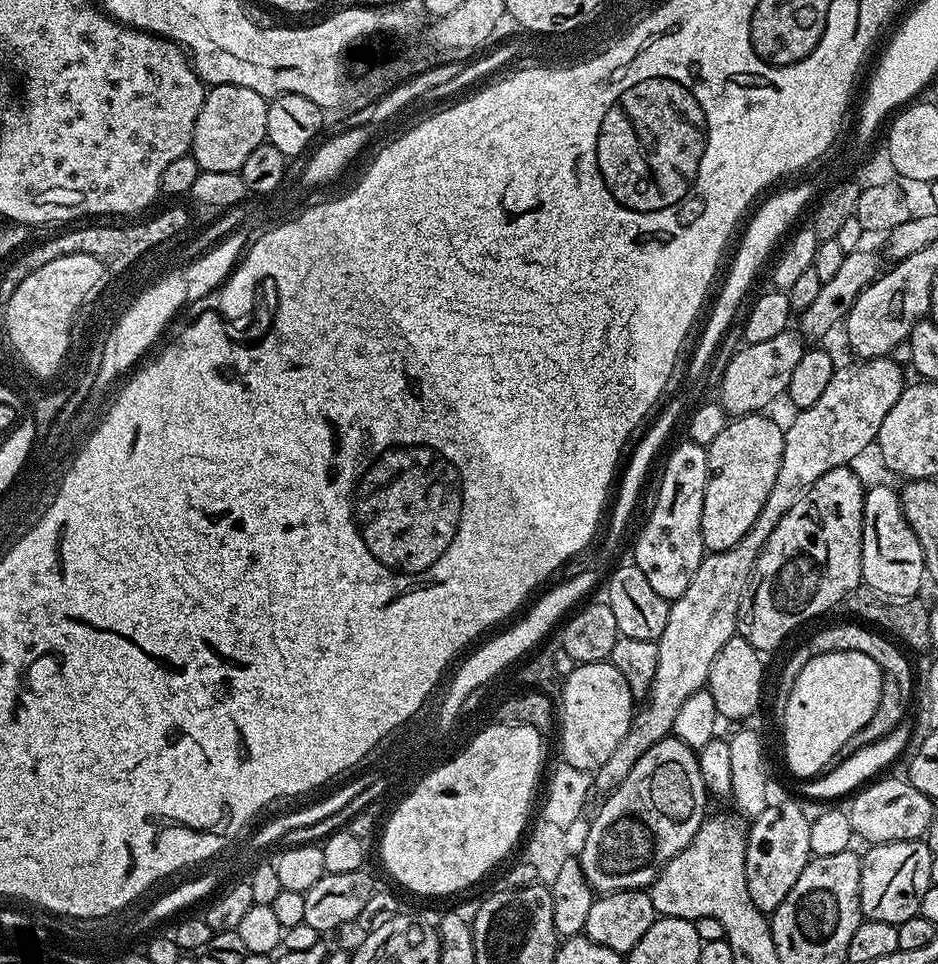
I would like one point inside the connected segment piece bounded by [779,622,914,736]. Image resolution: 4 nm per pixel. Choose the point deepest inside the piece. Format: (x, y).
(859, 638)

